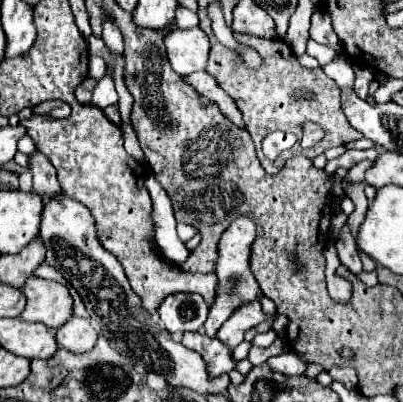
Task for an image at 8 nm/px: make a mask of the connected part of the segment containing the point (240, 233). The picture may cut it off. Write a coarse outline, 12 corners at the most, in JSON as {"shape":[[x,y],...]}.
{"shape":[[239,216],[221,236],[217,300],[205,320],[215,336],[239,302],[261,300],[249,270],[255,224]]}

